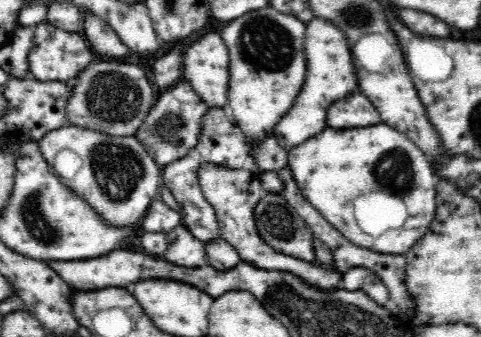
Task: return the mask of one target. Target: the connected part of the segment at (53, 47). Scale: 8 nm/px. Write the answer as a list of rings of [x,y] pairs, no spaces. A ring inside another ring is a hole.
[[[47,21],[39,23],[33,27],[35,37],[32,48],[28,55],[29,71],[36,80],[46,81],[67,81],[77,77],[88,65],[97,62],[97,57],[91,51],[89,41],[81,32],[71,32],[50,25]]]

